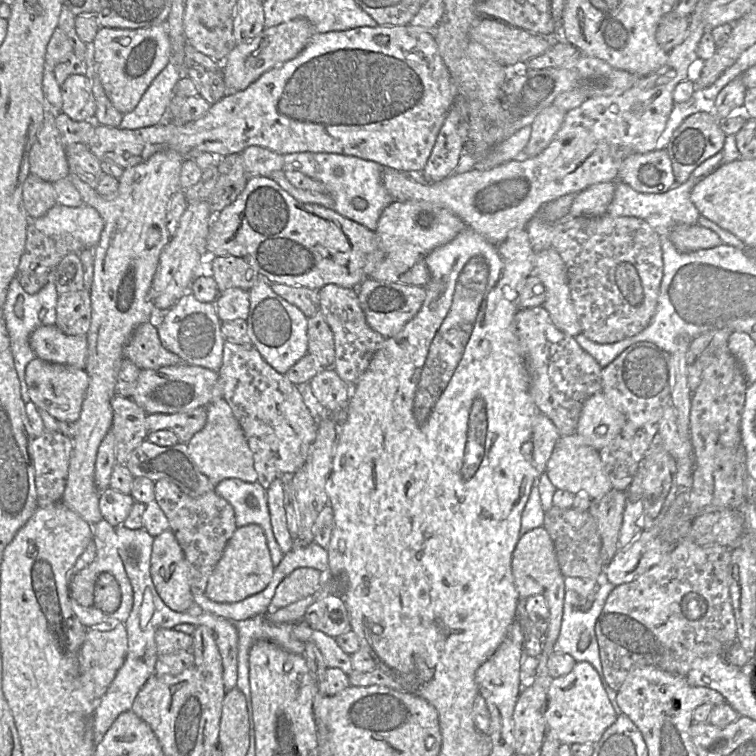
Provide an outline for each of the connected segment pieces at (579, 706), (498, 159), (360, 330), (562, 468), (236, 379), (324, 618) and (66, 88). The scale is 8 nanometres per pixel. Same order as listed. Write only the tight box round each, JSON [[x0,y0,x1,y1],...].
[[545,661,617,744],[454,125,531,174],[318,284,386,386],[545,433,613,499],[218,340,318,491],[303,595,351,638],[61,75,95,121]]

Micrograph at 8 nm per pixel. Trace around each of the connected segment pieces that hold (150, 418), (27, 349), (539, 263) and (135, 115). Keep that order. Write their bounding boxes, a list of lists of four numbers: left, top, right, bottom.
[[145,406,207,444],[3,269,59,402],[532,247,581,336],[118,63,187,130]]

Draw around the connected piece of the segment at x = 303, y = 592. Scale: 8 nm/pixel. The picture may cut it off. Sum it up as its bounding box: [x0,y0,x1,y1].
[269,567,325,611]

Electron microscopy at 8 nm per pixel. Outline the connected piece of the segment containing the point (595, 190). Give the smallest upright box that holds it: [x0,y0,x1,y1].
[571,181,616,217]

